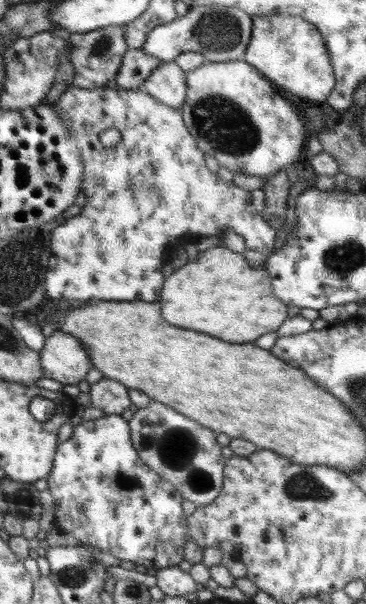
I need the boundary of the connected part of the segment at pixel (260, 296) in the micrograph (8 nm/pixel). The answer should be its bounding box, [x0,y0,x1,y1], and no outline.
[158,245,288,344]

